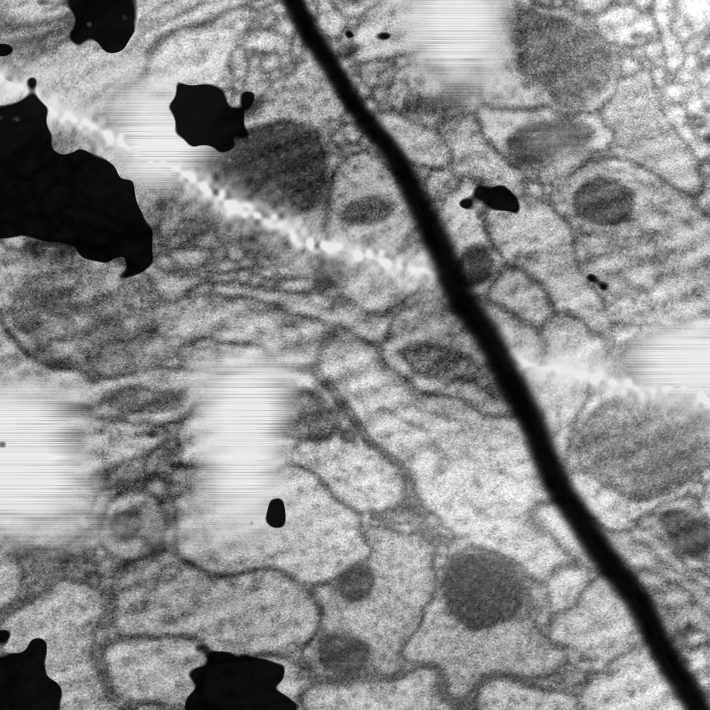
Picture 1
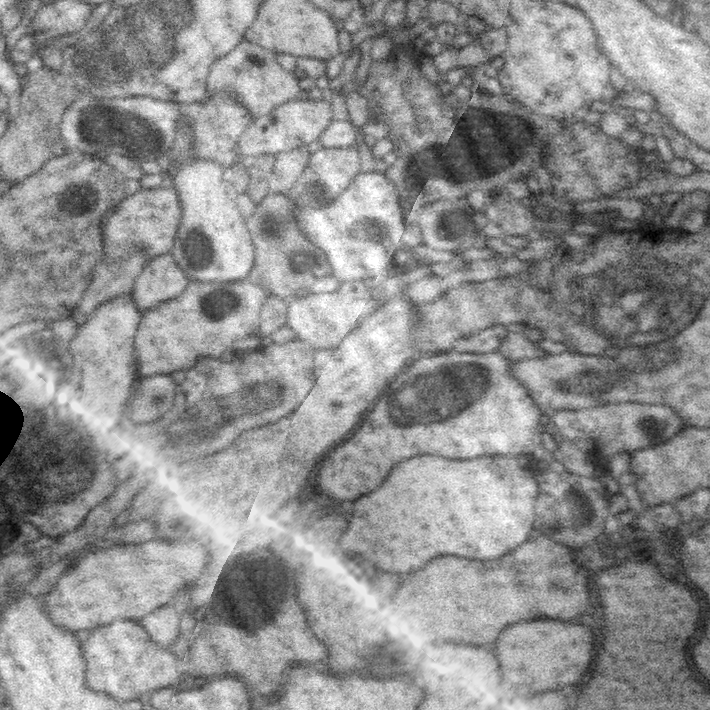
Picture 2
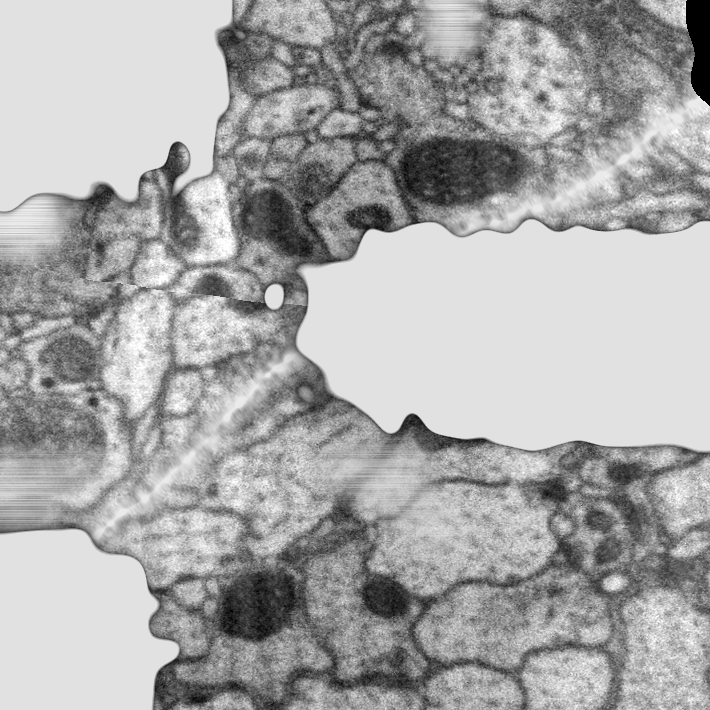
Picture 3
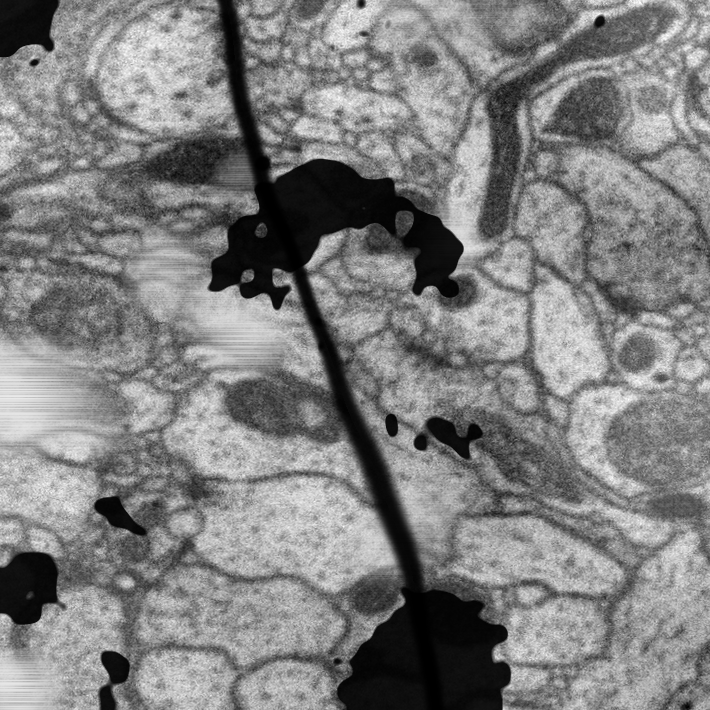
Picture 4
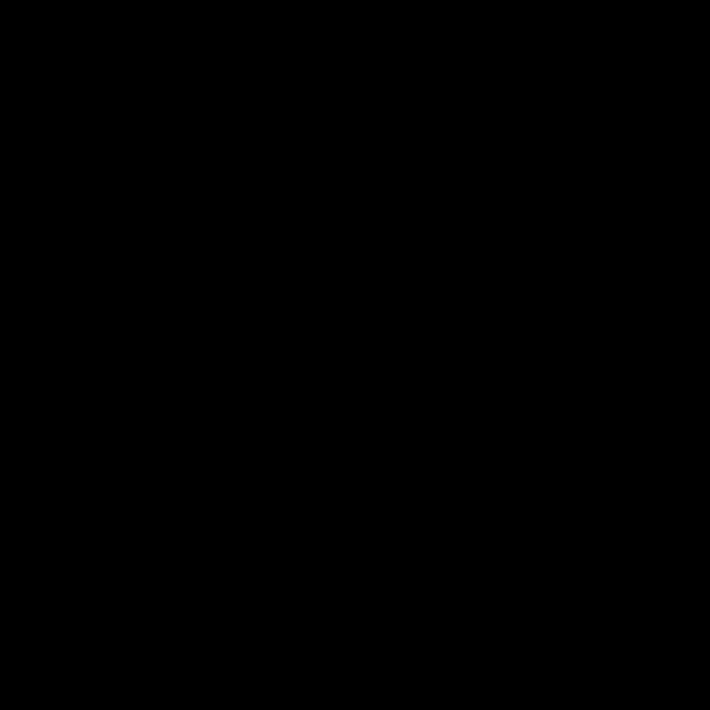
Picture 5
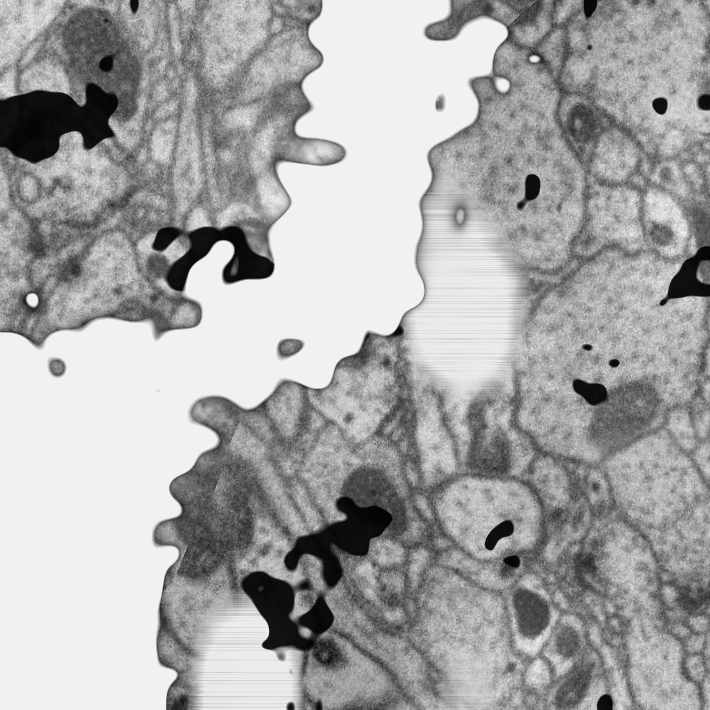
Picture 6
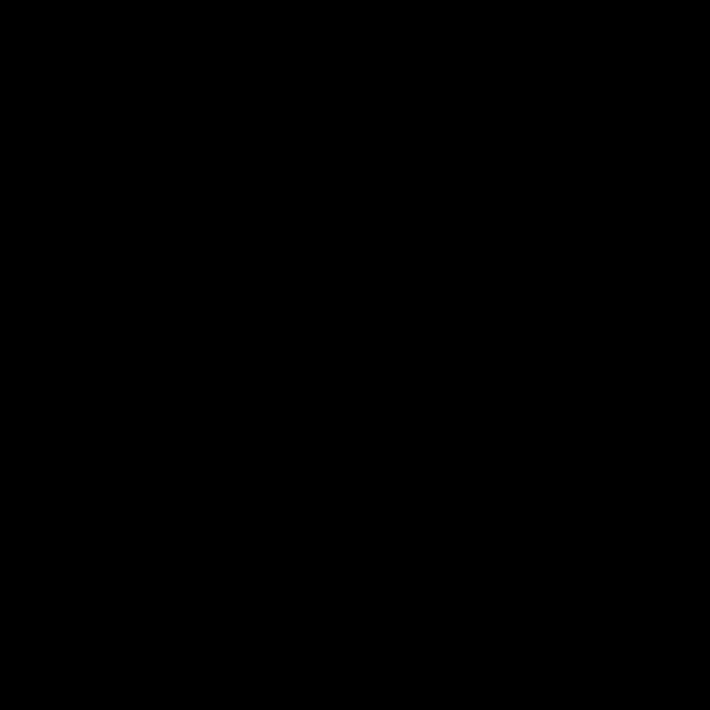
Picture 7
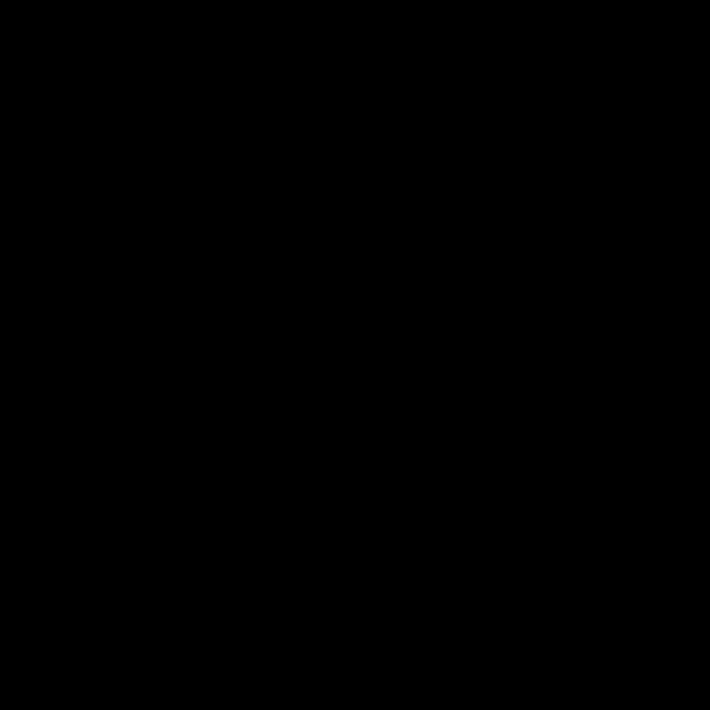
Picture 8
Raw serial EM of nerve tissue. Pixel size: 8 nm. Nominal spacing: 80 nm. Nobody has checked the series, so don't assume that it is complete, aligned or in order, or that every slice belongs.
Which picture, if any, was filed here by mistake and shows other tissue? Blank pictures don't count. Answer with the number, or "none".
6

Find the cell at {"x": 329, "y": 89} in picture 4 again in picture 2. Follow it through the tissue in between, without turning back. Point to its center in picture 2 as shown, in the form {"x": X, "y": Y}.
{"x": 295, "y": 125}

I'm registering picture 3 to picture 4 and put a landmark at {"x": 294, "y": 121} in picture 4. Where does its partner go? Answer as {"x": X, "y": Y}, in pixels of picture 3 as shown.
{"x": 368, "y": 116}

